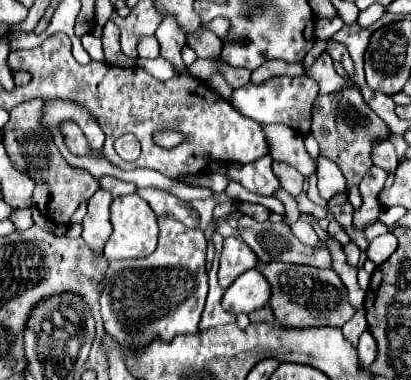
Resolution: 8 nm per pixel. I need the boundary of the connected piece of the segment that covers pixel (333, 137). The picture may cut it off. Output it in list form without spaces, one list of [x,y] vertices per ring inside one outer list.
[[[349,82],[339,92],[319,96],[315,100],[311,134],[319,142],[321,154],[333,160],[343,172],[347,180],[345,194],[349,194],[353,186],[359,186],[365,172],[373,166],[371,164],[371,140],[375,140],[375,136],[391,136],[391,132],[387,132],[387,124],[383,124],[383,120],[379,120],[379,116],[371,112],[369,104],[363,100],[361,90],[359,86],[355,86],[355,82]]]

